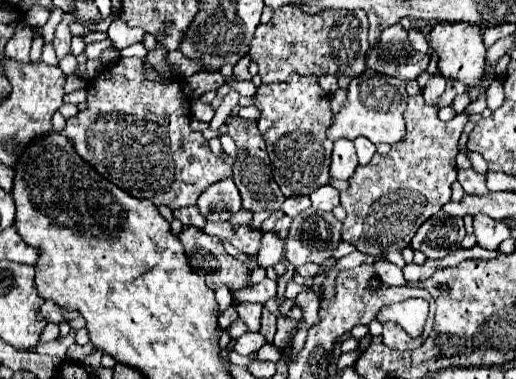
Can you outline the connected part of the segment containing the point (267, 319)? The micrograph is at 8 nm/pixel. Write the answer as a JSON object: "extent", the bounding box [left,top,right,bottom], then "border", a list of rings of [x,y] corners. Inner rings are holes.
{"extent":[260,311,276,343],"border":[[[262,311],[262,327],[260,327],[260,333],[266,337],[268,343],[272,343],[274,339],[274,333],[276,333],[276,317],[270,313],[270,311]]]}

